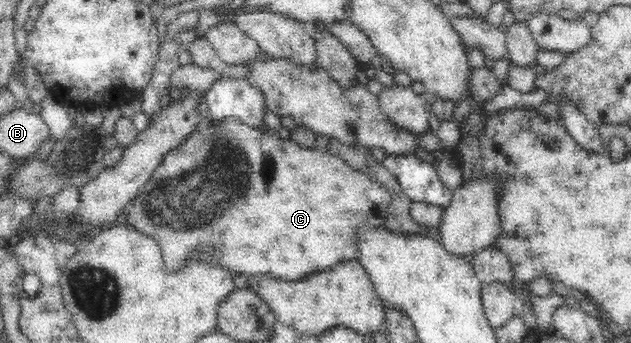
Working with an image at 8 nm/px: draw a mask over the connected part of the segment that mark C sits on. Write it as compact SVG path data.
M227 118L225 121L219 122L218 125L204 124L200 129L195 130L181 146L177 146L173 151L169 151L169 154L163 159L163 163L159 163L158 169L145 182L143 189L138 192L137 197L130 201L130 205L125 210L125 213L129 225L133 225L139 233L150 236L151 239L154 239L159 244L163 265L167 266L169 271L176 271L177 268L183 267L183 263L196 250L210 247L213 251L219 249L213 255L205 257L210 263L215 264L215 266L223 266L227 271L235 274L247 276L265 274L275 279L294 282L298 279L306 278L309 274L333 269L333 267L339 265L341 262L357 260L359 257L357 231L361 229L384 228L386 219L389 218L389 207L391 205L390 194L386 187L371 179L367 174L351 168L343 159L324 153L324 151L317 148L305 149L291 139L284 141L279 138L277 133L265 128L254 128L239 122L235 118Z

